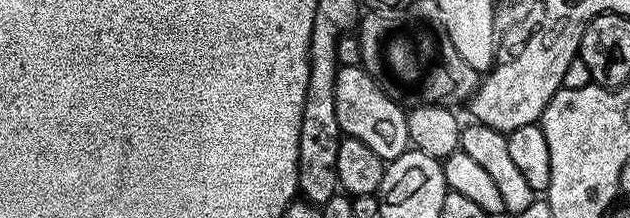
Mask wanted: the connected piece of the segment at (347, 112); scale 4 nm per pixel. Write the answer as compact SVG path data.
M360 65L340 67L335 76L335 101L337 102L337 122L343 136L357 138L365 142L377 158L385 162L397 159L408 151L411 139L404 105L387 93L386 87L370 76Z

